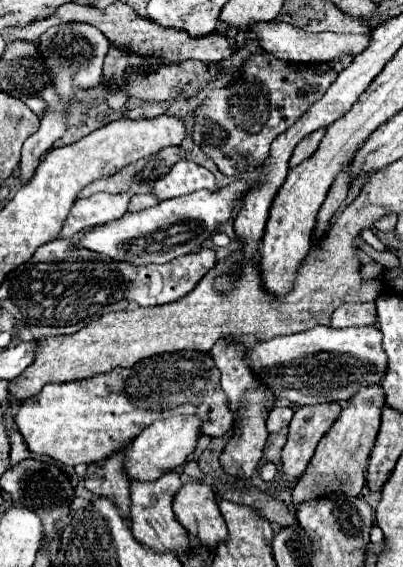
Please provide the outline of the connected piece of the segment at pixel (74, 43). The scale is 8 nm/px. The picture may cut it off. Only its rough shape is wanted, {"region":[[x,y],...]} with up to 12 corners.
{"region":[[61,23],[39,37],[53,85],[37,133],[21,151],[23,183],[67,131],[77,91],[101,85],[109,39]]}

